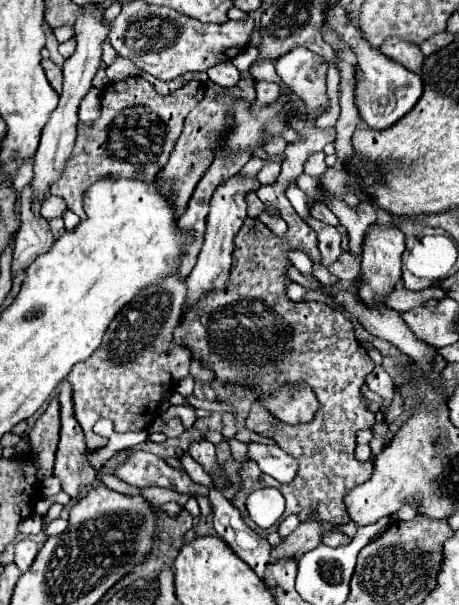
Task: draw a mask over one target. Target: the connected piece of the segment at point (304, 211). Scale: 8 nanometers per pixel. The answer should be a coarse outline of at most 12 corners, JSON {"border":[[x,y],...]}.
{"border":[[290,183],[285,191],[297,214],[310,216],[311,201],[296,183]]}

